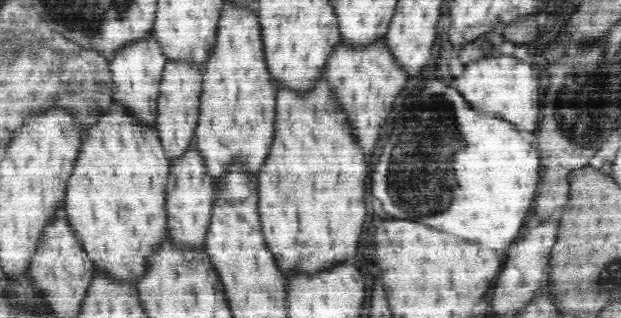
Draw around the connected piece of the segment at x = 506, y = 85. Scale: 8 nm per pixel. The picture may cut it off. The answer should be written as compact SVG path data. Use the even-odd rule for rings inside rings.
M500 55L480 59L464 65L464 72L454 80L456 90L478 112L500 112L504 120L512 122L518 130L534 132L540 120L540 86L532 64L516 60L516 56Z

